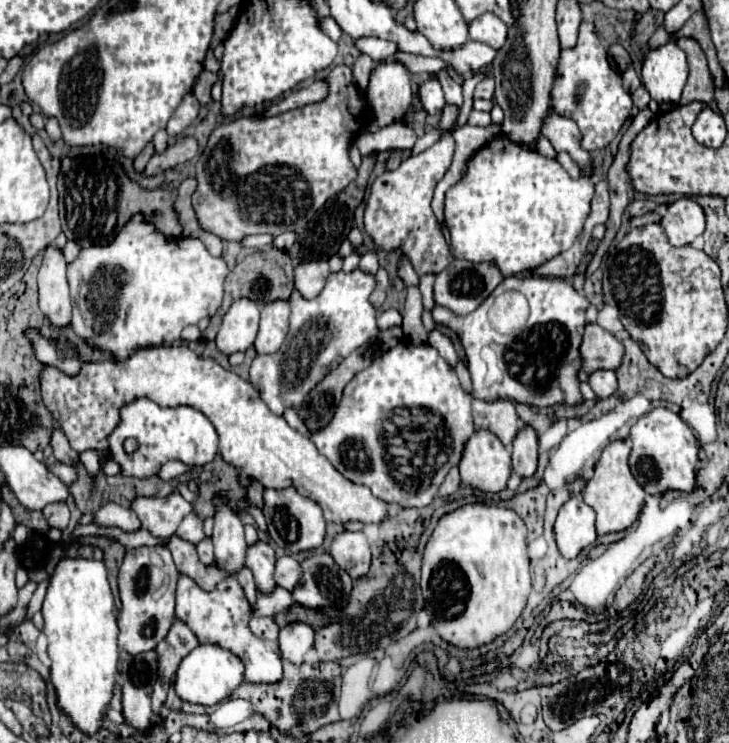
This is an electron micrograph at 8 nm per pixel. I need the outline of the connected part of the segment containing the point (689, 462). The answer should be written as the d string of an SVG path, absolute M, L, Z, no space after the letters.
M657 407L643 415L631 427L631 455L629 467L635 479L647 493L665 493L667 489L691 491L695 485L695 461L699 453L699 443L691 427L681 421L681 417L665 407Z

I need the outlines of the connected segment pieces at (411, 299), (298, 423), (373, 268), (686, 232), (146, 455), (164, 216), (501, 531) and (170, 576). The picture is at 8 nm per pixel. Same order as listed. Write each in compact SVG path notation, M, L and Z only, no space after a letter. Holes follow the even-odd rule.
M413 285L407 289L407 299L405 299L405 315L403 315L403 333L415 343L415 345L427 345L427 331L421 323L421 293Z
M287 409L285 413L283 413L283 417L285 417L285 421L293 427L293 429L297 429L299 433L307 433L307 427L305 427L305 423L299 419L299 415L293 411L293 409Z
M365 251L365 253L361 255L359 267L361 267L363 271L377 273L377 269L379 269L379 257L377 257L377 253L375 253L375 251Z
M689 197L677 199L667 205L667 213L661 217L661 227L671 245L687 245L705 231L703 209Z
M139 397L129 405L123 405L119 411L117 429L109 435L109 457L119 463L121 475L127 477L153 477L167 461L181 461L189 467L205 465L217 455L217 433L211 421L197 409L179 405L179 407L159 407L147 397ZM127 437L137 439L139 449L133 457L123 451L123 441Z
M91 153L79 157L63 157L57 189L63 233L79 247L111 243L119 229L127 223L127 219L141 211L147 217L153 213L157 215L155 225L163 235L181 237L183 233L179 215L175 211L175 191L167 187L143 189L139 183L129 179L125 169L121 169L121 165L115 159L109 159L107 155Z
M481 501L457 507L437 521L423 551L421 589L425 609L433 617L433 627L447 643L455 647L477 647L493 641L513 627L531 591L525 537L525 523L521 521L521 517L517 517L517 513L513 513L513 509L507 509L503 505L487 505Z
M139 547L125 555L119 569L119 595L121 611L117 617L119 625L119 647L129 655L139 655L157 647L157 643L167 635L171 623L175 621L175 583L179 571L173 563L171 551L167 547Z

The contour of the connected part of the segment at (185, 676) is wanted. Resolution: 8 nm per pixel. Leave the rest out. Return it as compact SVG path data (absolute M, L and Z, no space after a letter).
M197 645L183 657L175 673L175 691L183 701L199 705L215 705L231 695L231 691L243 681L243 663L237 655L219 645Z

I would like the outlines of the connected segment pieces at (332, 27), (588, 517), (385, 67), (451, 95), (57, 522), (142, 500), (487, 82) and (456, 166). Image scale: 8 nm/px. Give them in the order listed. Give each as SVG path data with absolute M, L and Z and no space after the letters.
M333 17L321 19L321 21L319 21L319 27L321 27L333 41L337 41L337 39L341 37L341 27L337 25L337 21L333 21Z
M571 497L561 509L559 509L559 515L555 519L555 539L557 539L557 547L561 551L563 557L567 559L573 559L579 555L581 549L589 547L595 543L595 511L579 497Z
M379 59L375 63L367 85L367 103L373 111L373 121L369 121L367 131L391 125L409 111L409 71L401 61Z
M439 69L437 73L437 79L445 91L445 99L447 103L455 103L455 105L463 105L463 93L461 93L461 85L455 83L451 77L449 77L449 71L447 69Z
M67 503L47 505L43 509L43 515L49 521L49 525L55 527L55 529L65 529L67 523L69 523L69 507L67 507Z
M175 491L167 497L137 495L131 501L131 509L141 519L143 529L151 531L155 537L167 539L175 533L181 519L191 513L191 503Z
M487 77L487 79L483 79L481 83L477 83L473 97L475 97L475 99L491 99L491 97L493 97L493 89L495 89L495 83L493 83L491 77Z
M469 123L457 127L453 131L453 137L455 137L455 143L457 143L457 149L455 149L455 155L453 155L453 161L451 161L451 167L449 171L445 173L445 177L437 183L437 189L435 189L435 195L433 195L433 201L431 201L431 207L433 207L433 213L437 217L437 223L441 225L443 223L443 197L445 197L445 191L457 183L463 173L465 173L465 163L467 159L477 151L481 149L481 145L485 145L489 141L489 137L493 137L493 133L499 133L499 125L497 123L491 123L487 127L473 127Z

